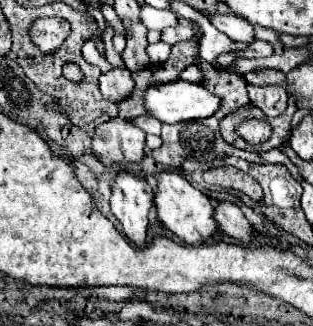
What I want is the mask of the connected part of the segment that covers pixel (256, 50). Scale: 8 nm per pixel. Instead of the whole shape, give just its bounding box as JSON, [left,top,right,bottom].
[222,40,272,66]

